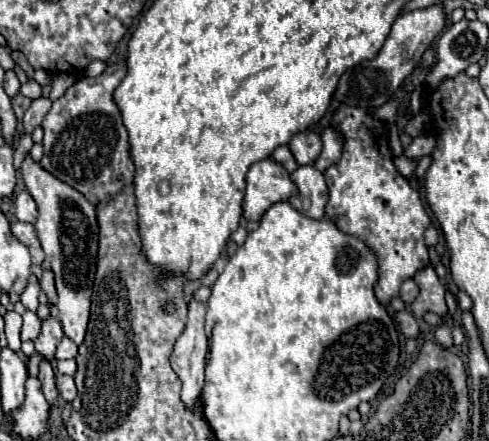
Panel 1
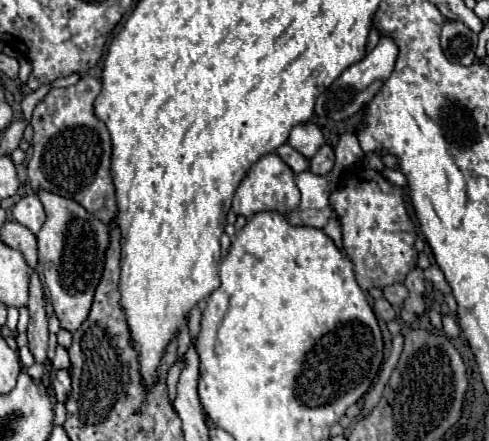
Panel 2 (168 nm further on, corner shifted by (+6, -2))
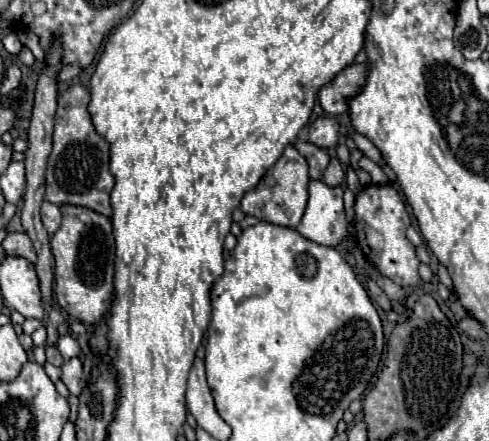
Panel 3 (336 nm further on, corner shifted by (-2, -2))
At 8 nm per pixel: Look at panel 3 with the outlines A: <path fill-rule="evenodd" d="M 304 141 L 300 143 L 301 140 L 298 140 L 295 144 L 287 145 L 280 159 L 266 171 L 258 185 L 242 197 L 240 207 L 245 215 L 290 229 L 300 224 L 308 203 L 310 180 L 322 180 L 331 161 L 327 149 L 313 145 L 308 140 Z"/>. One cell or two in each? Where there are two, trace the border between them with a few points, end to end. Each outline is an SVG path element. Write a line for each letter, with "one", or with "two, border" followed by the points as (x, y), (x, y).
A: two, border (295, 144), (295, 148), (305, 158), (308, 174), (311, 179)

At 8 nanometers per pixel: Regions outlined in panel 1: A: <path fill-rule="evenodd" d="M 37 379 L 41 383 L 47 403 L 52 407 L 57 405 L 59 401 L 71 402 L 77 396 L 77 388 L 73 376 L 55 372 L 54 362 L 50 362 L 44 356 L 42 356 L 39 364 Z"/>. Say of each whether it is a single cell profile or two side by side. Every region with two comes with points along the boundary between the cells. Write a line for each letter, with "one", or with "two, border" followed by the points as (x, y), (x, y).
A: two, border (55, 372), (54, 383), (60, 400)

